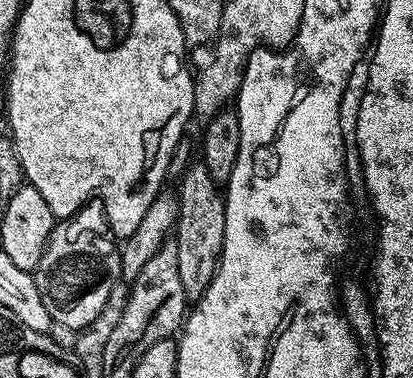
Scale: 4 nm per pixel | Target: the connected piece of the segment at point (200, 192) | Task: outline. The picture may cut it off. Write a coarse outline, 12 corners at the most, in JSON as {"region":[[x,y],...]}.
{"region":[[203,163],[177,188],[173,240],[188,298],[210,286],[227,205]]}

